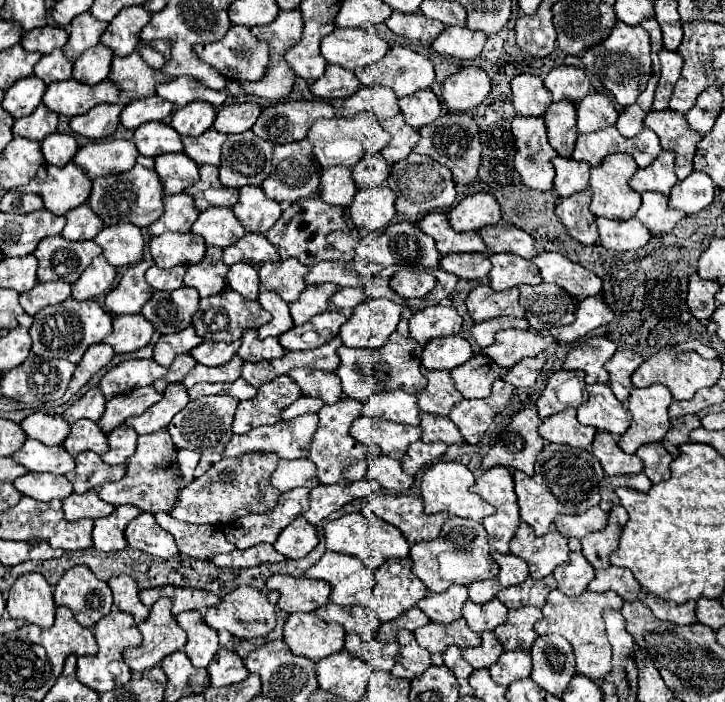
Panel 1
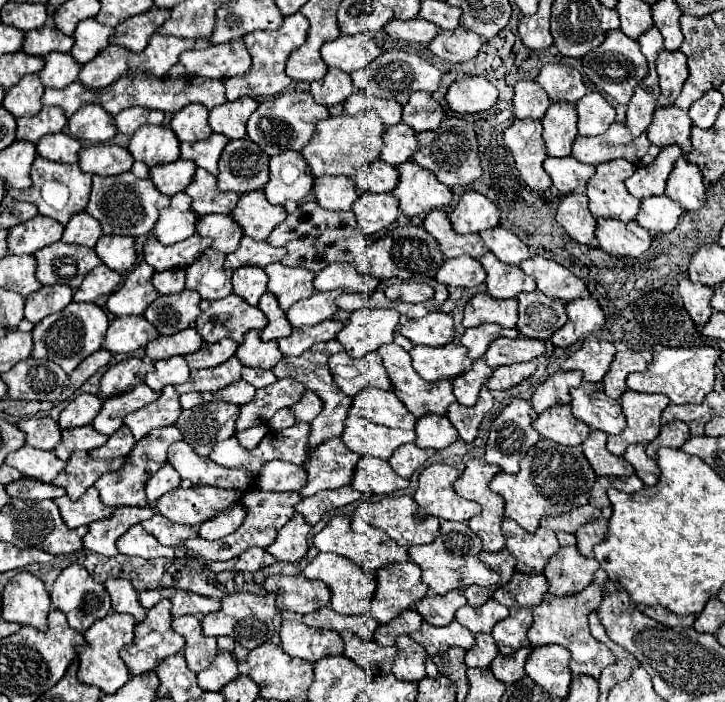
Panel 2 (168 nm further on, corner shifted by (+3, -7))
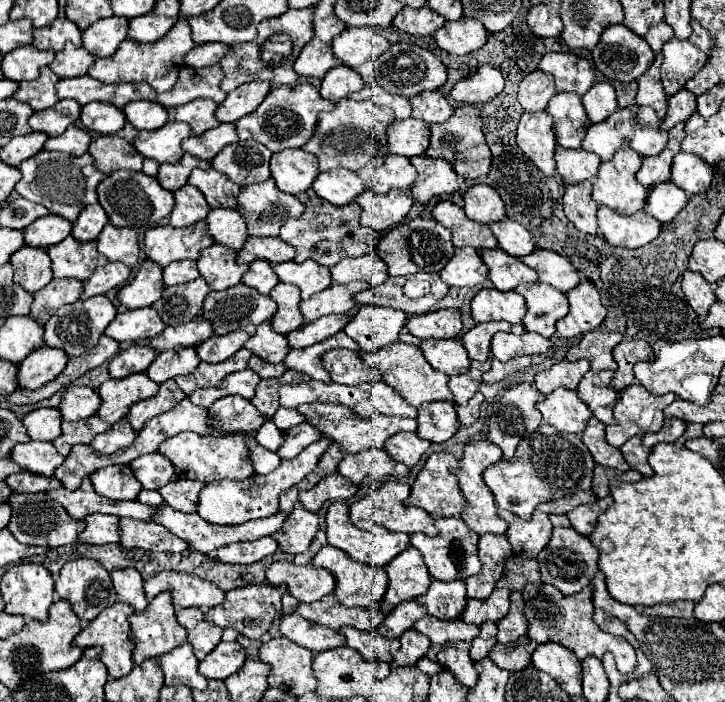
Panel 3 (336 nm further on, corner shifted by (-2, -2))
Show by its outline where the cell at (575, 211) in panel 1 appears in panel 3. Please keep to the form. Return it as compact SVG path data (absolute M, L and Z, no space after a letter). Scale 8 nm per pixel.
M581 182L565 188L563 194L565 216L583 234L597 234L597 204L591 198L591 182Z

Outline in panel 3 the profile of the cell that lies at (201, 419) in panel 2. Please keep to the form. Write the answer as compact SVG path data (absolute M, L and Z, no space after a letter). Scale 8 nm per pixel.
M241 396L219 398L209 408L209 426L223 434L233 434L239 430L255 432L263 422L265 418L259 416L257 408Z

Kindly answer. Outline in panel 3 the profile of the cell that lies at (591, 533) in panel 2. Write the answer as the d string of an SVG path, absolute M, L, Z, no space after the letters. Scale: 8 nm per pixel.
M599 498L595 500L595 504L583 504L579 508L575 508L573 512L567 514L567 518L571 520L573 528L581 534L581 536L591 536L595 526L597 526L597 518L613 504L613 498Z

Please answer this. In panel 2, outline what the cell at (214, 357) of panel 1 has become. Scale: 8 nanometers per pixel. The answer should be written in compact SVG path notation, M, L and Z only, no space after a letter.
M222 339L214 345L204 343L200 351L186 355L188 367L190 369L204 369L204 367L216 367L222 365L224 361L228 361L238 349L238 343L232 339Z

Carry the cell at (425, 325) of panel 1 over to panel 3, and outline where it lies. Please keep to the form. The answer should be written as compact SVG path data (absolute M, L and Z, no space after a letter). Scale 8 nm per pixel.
M435 310L407 320L409 332L421 340L427 338L457 338L461 332L459 310Z

